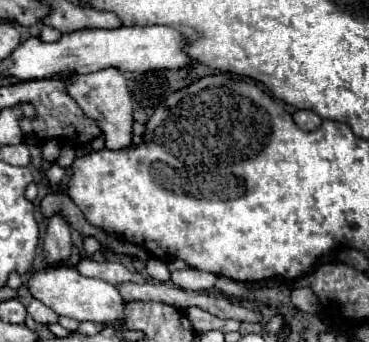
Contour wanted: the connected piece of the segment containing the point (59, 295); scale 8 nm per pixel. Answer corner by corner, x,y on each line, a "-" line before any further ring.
47,265
41,271
31,273
27,281
29,293
51,307
57,315
65,315
77,321
95,321
95,323
121,323
123,319
123,299
115,285
109,285
101,279
89,279
77,273
71,265

